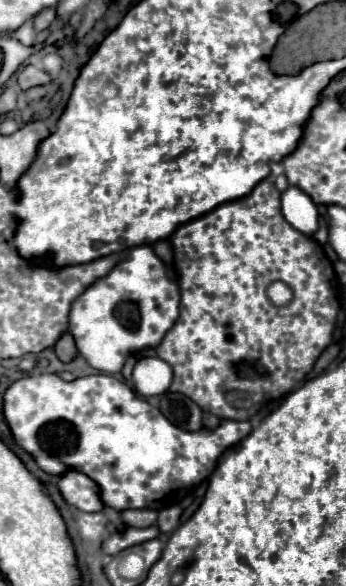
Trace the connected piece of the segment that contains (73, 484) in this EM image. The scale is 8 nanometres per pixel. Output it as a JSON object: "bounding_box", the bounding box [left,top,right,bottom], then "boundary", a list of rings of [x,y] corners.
{"bounding_box":[58,471,102,511],"boundary":[[[68,471],[60,477],[58,489],[62,497],[80,511],[102,511],[100,487],[80,471]]]}

